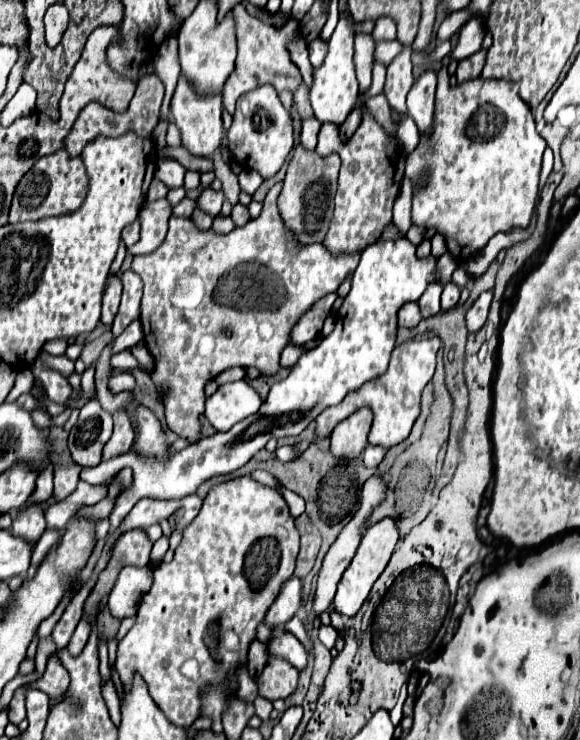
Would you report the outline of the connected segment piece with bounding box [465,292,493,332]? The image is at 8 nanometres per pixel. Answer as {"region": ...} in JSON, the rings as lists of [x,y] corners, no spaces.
{"region":[[[483,292],[477,302],[471,306],[471,310],[465,314],[465,324],[469,332],[479,332],[487,320],[487,312],[489,312],[489,304],[491,304],[493,292]]]}

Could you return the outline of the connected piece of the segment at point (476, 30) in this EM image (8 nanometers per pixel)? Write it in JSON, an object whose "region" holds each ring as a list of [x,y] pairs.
{"region":[[[471,18],[459,32],[459,40],[453,52],[453,60],[461,62],[467,56],[473,56],[483,42],[483,20],[481,18]]]}

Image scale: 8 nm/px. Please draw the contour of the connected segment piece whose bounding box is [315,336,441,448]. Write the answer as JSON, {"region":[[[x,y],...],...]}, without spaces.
{"region":[[[433,336],[433,338],[425,338],[425,340],[411,340],[411,342],[405,342],[401,346],[397,346],[393,350],[393,356],[391,356],[391,364],[389,364],[389,370],[375,378],[375,380],[369,380],[363,388],[355,390],[355,392],[349,392],[341,404],[337,406],[331,406],[327,410],[323,410],[319,416],[317,416],[317,434],[319,436],[329,436],[331,430],[343,420],[347,418],[349,414],[353,414],[355,410],[359,410],[361,406],[369,406],[375,414],[373,418],[373,432],[371,432],[371,438],[369,438],[369,444],[371,446],[383,446],[383,448],[391,448],[391,446],[397,446],[401,444],[403,440],[409,438],[411,434],[411,428],[421,412],[421,392],[425,388],[425,384],[433,378],[433,372],[435,372],[435,356],[437,356],[437,350],[439,350],[439,338]]]}

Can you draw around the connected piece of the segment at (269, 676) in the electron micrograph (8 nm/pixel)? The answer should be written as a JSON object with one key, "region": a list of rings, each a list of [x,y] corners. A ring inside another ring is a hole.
{"region":[[[269,660],[263,674],[257,678],[259,684],[259,696],[275,702],[289,698],[297,688],[299,672],[293,670],[293,666],[285,660]]]}

